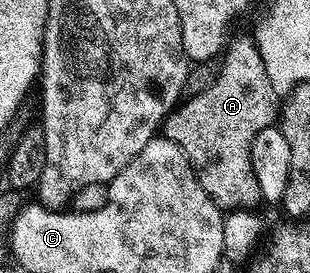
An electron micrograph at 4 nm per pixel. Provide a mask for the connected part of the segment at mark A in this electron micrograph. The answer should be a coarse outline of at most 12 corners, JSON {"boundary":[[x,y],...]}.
{"boundary":[[235,38],[221,75],[161,126],[209,199],[254,210],[257,131],[277,94],[258,44]]}

